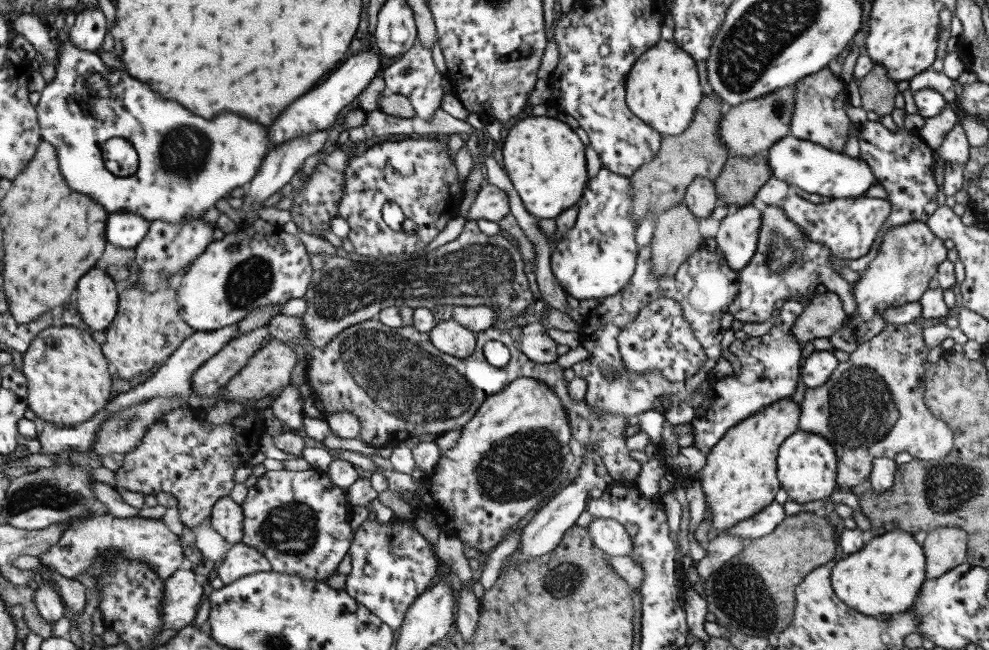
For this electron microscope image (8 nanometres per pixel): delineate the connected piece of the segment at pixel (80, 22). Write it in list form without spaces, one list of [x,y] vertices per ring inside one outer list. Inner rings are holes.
[[[81,7],[76,11],[75,23],[69,28],[67,35],[76,48],[95,52],[102,46],[108,32],[106,17],[100,7]]]

